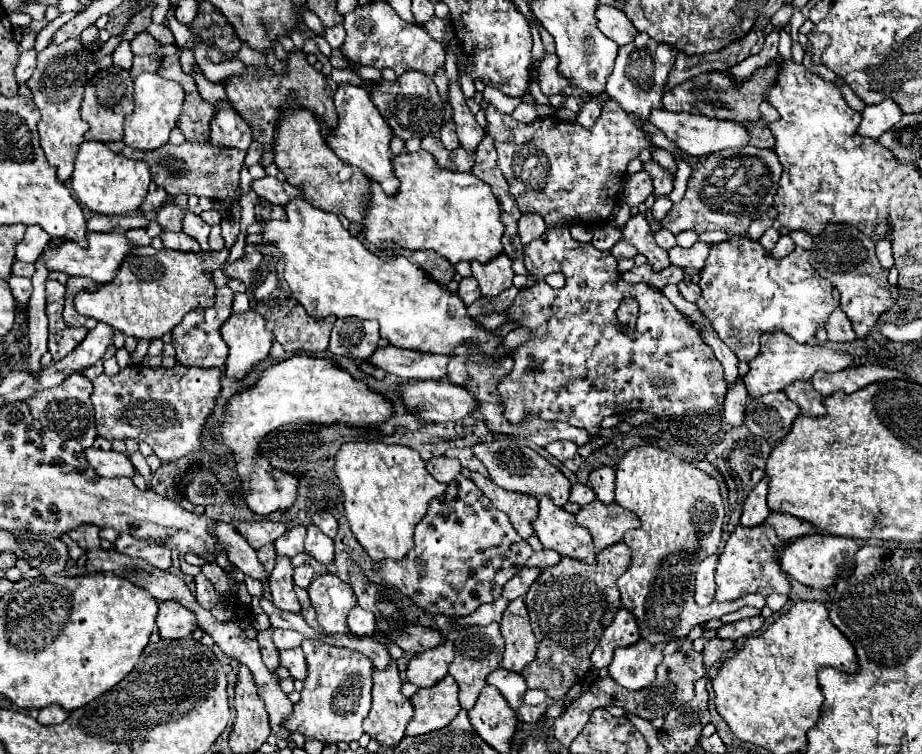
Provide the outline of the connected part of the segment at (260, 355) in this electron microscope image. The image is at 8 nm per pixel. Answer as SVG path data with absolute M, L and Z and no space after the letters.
M233 312L221 326L221 336L229 346L227 376L241 380L255 362L263 360L273 342L273 334L265 328L265 318L259 312Z

